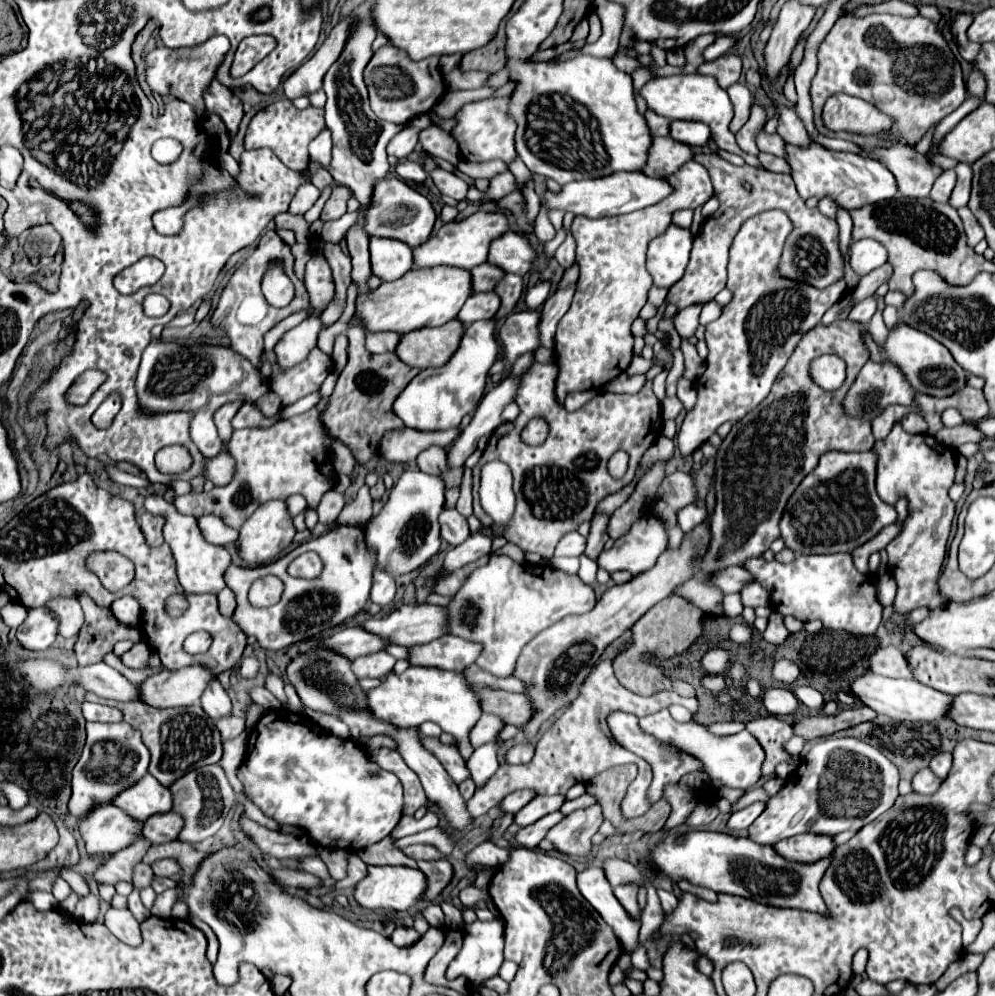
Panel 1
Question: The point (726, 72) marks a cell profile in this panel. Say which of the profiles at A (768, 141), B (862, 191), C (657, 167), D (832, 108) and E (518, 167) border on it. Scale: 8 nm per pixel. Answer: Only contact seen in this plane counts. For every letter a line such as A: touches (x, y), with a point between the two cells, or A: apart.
A: apart
B: apart
C: apart
D: apart
E: apart

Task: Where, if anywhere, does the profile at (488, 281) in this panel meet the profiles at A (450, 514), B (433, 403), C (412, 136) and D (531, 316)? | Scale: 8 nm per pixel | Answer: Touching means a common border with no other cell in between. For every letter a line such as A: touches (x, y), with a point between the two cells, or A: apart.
A: apart
B: touches (498, 281)
C: apart
D: apart

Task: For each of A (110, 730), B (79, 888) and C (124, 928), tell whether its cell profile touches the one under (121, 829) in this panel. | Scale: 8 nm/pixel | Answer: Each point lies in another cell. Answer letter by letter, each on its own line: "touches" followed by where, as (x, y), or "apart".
A: touches (91, 808)
B: apart
C: apart

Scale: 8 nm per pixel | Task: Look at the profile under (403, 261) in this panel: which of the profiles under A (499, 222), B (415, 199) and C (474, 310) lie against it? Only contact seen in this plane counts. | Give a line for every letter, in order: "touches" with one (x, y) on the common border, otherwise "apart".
A: touches (411, 258)
B: touches (393, 238)
C: apart

